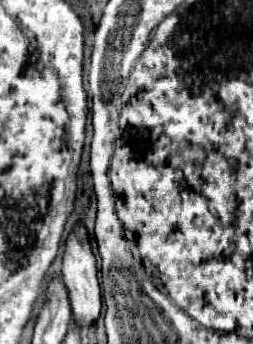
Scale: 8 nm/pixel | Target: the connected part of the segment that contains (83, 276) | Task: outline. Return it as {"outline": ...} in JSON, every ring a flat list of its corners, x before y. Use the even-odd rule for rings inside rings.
{"outline":[[78,224,72,230,72,234,68,236,68,240,66,240,64,262,62,262,62,280,64,280,66,290,68,290,68,300,70,300,70,306,72,306,72,318,76,322,76,326,78,328,94,326,96,320,98,320,98,316,100,316,102,294,100,294,100,284,98,284,96,258,92,254,88,232,86,232,84,224]]}

